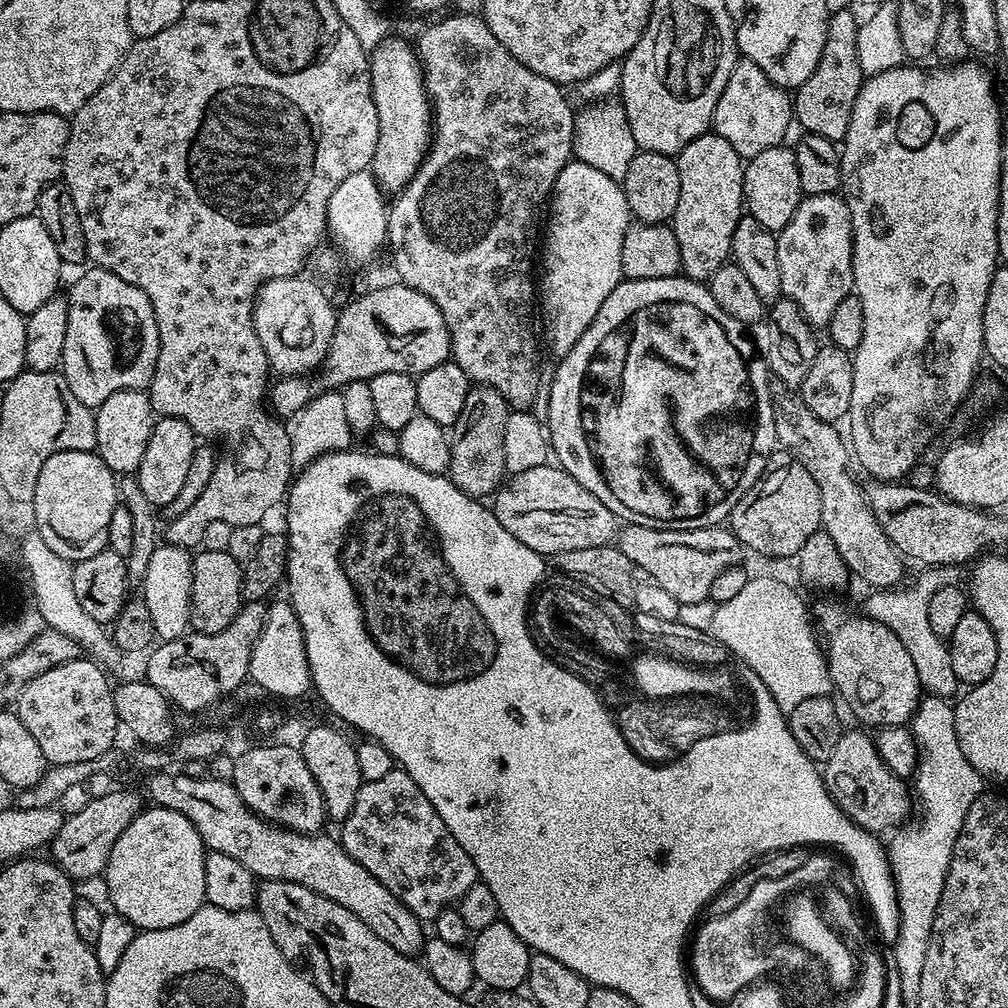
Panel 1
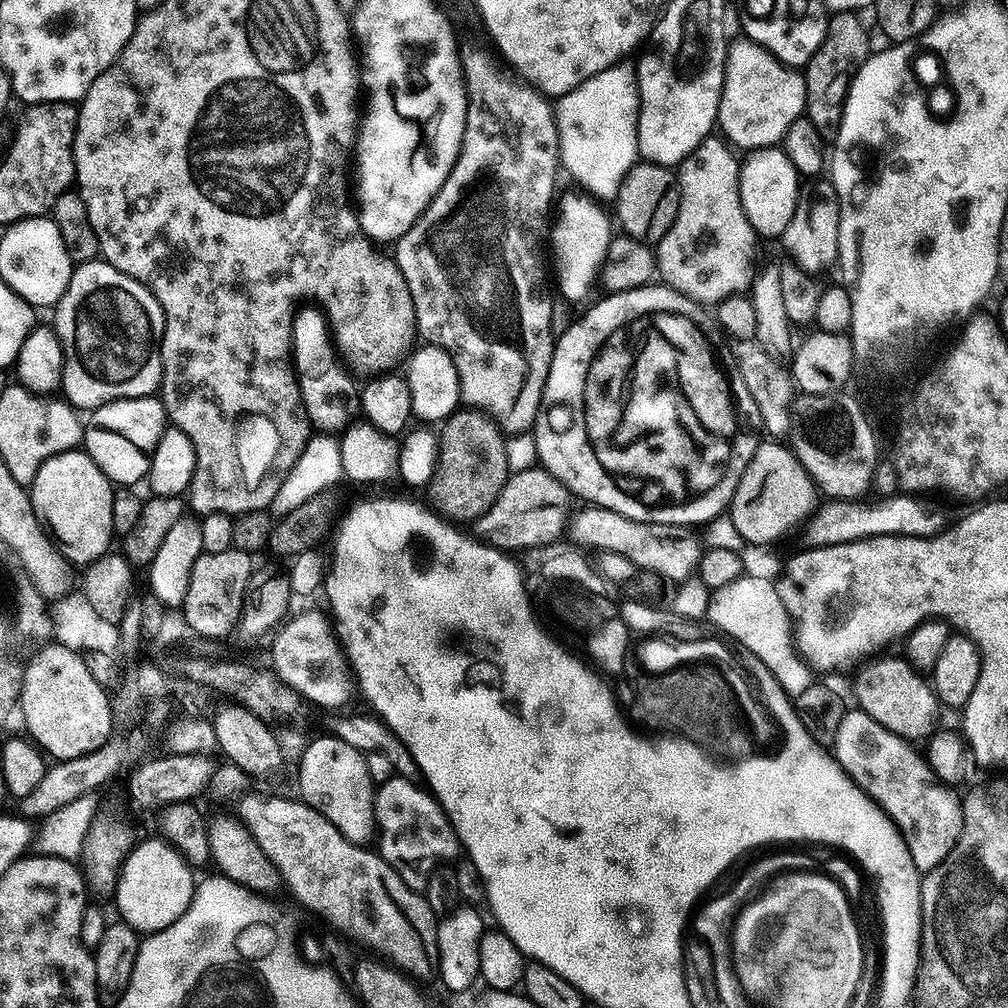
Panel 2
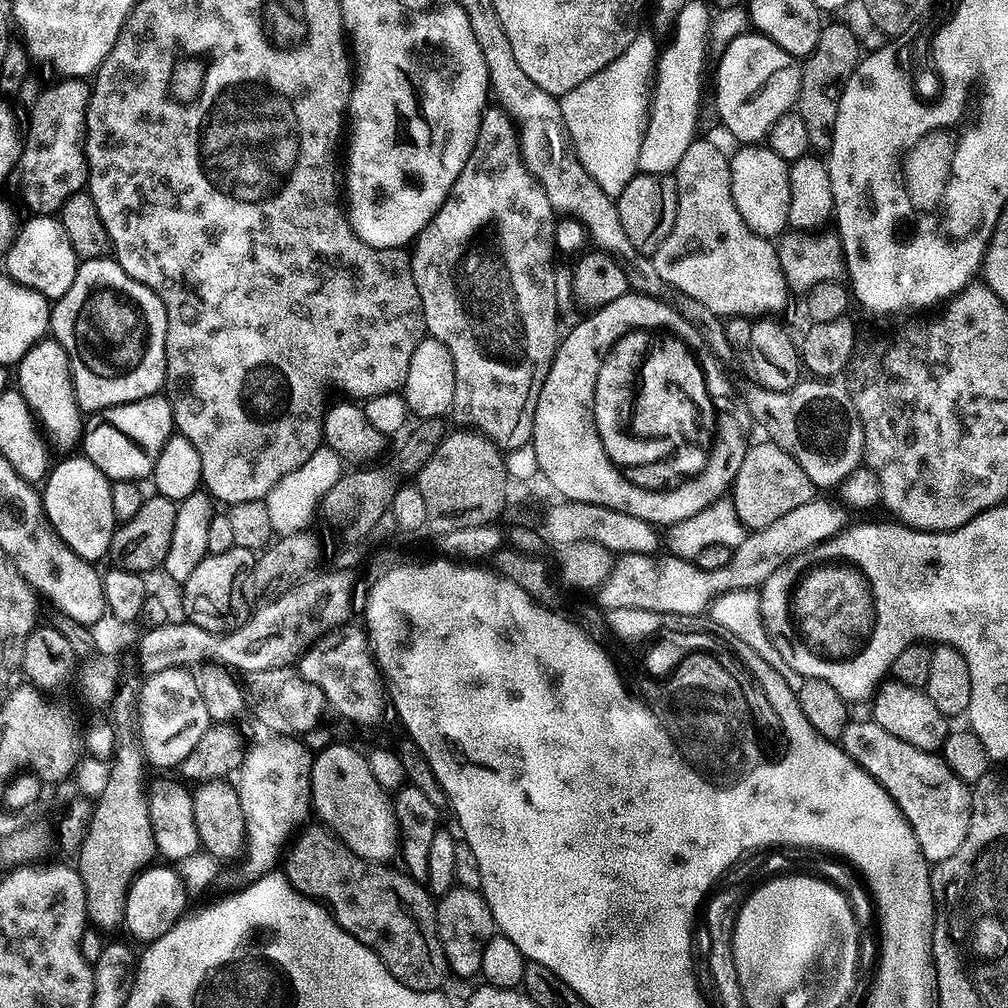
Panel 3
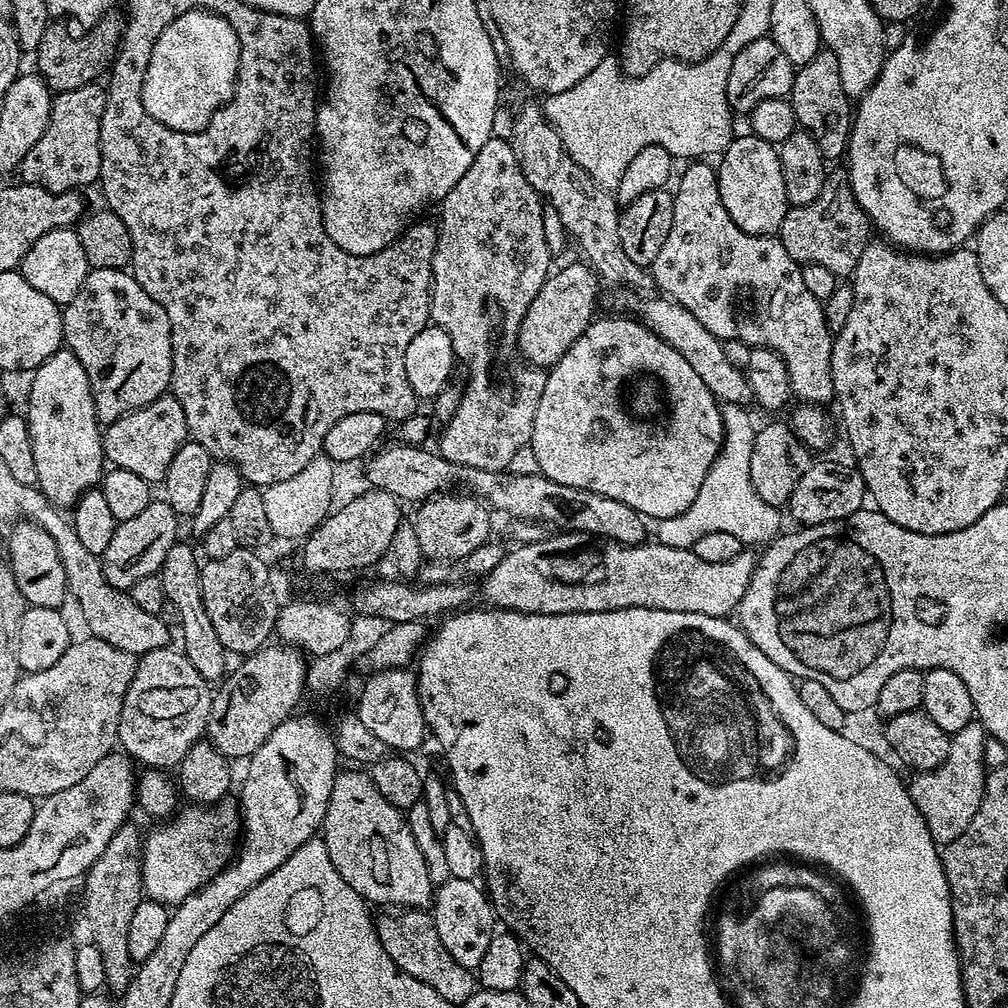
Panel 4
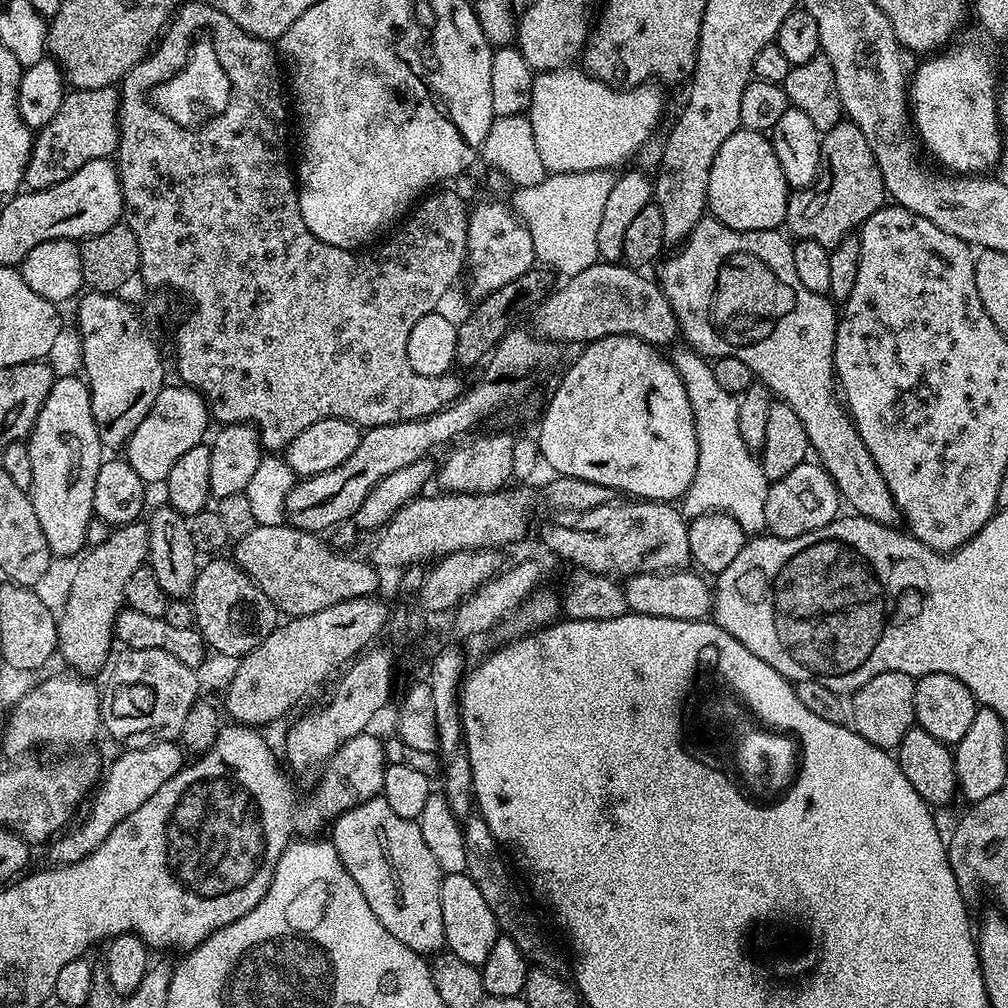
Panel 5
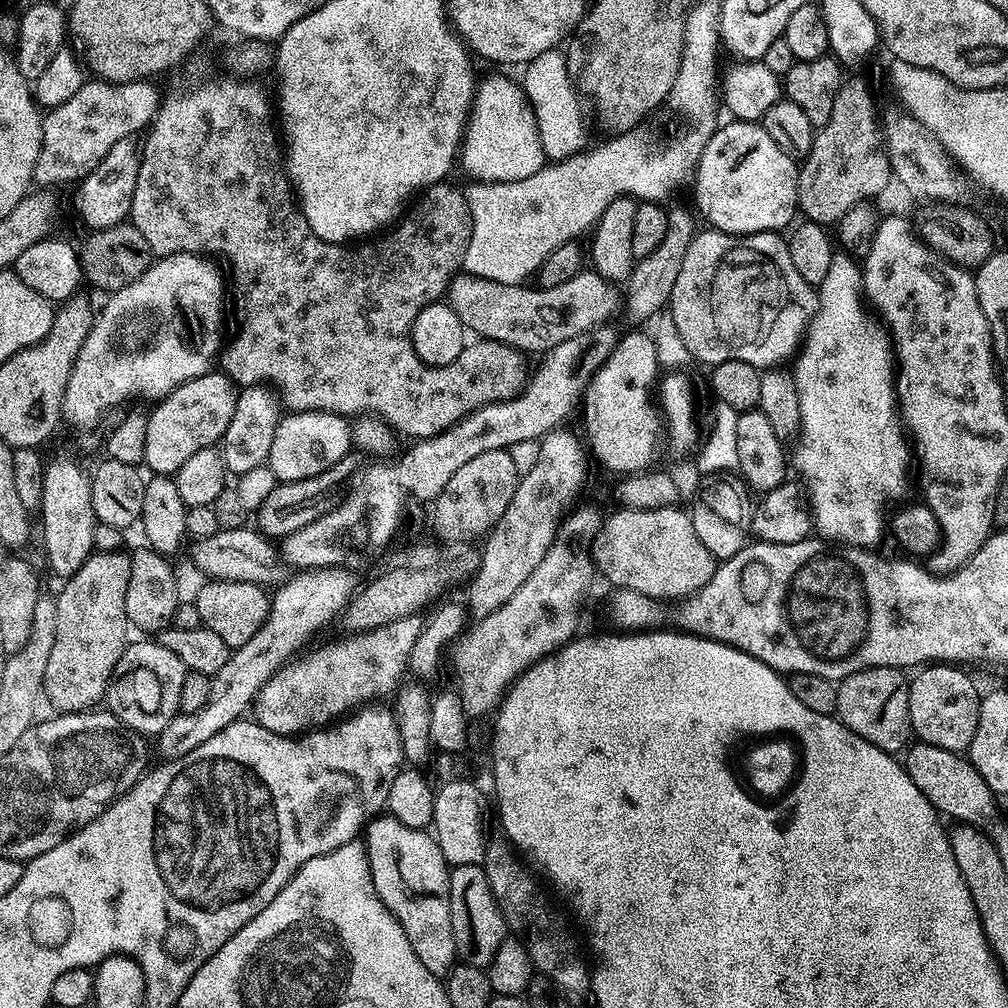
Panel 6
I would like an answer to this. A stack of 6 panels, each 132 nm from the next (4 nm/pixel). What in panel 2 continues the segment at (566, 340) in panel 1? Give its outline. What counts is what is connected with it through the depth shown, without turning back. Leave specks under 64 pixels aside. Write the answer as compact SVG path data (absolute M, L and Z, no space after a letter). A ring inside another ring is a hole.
M584 190L578 192L568 192L564 197L561 195L558 200L558 207L554 212L554 223L550 228L550 244L552 240L552 260L556 263L556 272L554 268L554 284L560 287L559 295L569 302L584 300L592 292L592 287L598 284L602 276L608 258L608 247L612 242L614 235L614 220L603 203L597 197Z

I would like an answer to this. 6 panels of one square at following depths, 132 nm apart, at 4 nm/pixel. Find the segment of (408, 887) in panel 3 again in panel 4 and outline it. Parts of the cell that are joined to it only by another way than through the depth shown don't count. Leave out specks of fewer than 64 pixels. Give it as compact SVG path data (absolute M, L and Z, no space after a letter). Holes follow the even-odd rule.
M400 910L395 914L384 914L375 921L376 933L394 966L398 966L410 978L418 978L418 982L426 982L430 990L438 990L446 1002L453 1006L463 1006L478 990L478 980L473 969L462 966L450 958L450 950L442 946L442 938L438 938L438 930L431 915L424 910Z

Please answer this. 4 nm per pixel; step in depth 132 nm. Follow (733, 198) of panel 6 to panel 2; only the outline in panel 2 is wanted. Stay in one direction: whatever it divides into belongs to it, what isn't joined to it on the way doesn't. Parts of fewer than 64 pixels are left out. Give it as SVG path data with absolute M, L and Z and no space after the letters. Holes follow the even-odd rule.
M783 147L753 148L745 156L748 157L743 157L740 166L742 210L746 210L746 218L757 237L783 237L786 226L790 226L790 218L794 218L802 177L784 153Z

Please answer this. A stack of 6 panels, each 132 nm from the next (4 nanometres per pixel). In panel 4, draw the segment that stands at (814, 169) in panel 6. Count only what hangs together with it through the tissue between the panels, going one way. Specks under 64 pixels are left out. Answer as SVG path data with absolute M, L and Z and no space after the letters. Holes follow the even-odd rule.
M840 171L833 176L831 173L825 179L822 194L818 194L814 202L789 207L786 218L782 218L778 239L782 246L786 246L786 254L790 254L790 258L794 258L797 264L826 266L826 270L833 272L836 277L848 278L858 266L862 250L866 250L870 242L868 232L868 216L858 206L847 175Z

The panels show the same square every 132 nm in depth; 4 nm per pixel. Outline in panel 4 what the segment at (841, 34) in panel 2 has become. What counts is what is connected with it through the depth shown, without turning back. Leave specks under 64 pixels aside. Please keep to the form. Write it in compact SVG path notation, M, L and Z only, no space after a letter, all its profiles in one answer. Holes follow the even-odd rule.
M821 47L810 62L796 68L796 77L790 93L792 109L796 115L796 123L805 132L809 132L818 142L818 150L825 161L832 162L845 155L848 141L852 134L854 104L842 90L842 77L838 74L838 58L829 48Z

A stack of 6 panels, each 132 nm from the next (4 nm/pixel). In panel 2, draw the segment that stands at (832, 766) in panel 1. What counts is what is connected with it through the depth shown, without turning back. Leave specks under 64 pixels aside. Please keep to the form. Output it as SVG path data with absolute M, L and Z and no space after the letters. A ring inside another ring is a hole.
M859 710L845 711L842 723L838 726L834 755L841 770L872 799L872 801L896 823L896 828L904 836L906 846L910 850L910 858L914 858L914 866L921 874L934 870L946 858L946 854L955 846L962 830L962 800L955 796L953 789L939 780L934 770L923 755L915 752L913 745L898 734L886 730L870 714Z

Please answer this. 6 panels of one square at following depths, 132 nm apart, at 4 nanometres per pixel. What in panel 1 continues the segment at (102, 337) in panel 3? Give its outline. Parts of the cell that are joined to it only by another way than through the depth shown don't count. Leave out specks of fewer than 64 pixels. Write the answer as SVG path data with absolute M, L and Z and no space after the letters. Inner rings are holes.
M92 266L89 267L89 269L89 272L82 273L81 276L73 282L72 289L67 289L66 292L68 297L66 346L62 350L62 358L60 359L60 362L66 382L70 386L70 391L74 393L74 398L78 398L78 402L82 402L87 408L95 410L100 407L102 402L106 402L106 398L110 398L114 394L147 389L148 385L152 383L154 366L158 362L160 339L158 338L158 322L154 316L154 306L150 302L150 298L146 298L146 294L142 290L138 290L138 286L130 286L130 282L122 282L122 278L118 278L118 274L108 272L104 268Z

